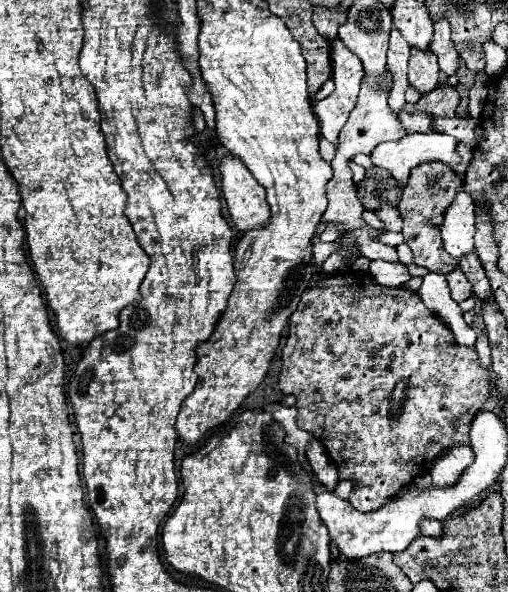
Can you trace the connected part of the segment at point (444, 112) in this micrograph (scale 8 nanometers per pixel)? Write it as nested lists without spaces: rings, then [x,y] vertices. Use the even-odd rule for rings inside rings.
[[[447,86],[447,88],[433,90],[429,96],[427,94],[421,96],[421,100],[417,104],[407,104],[405,106],[405,112],[423,110],[431,118],[455,116],[457,104],[459,104],[459,92],[457,92],[457,88],[455,86]]]

